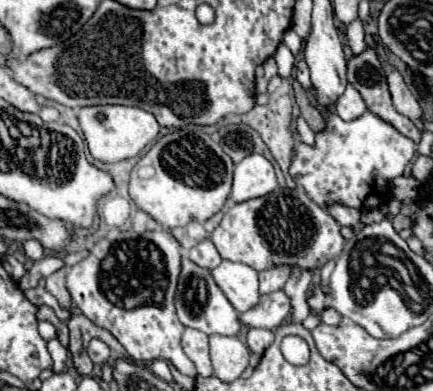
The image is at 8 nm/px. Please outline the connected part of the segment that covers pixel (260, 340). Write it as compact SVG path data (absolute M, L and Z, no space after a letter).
M248 329L246 333L246 345L256 355L262 355L272 341L274 341L274 333L268 329Z

